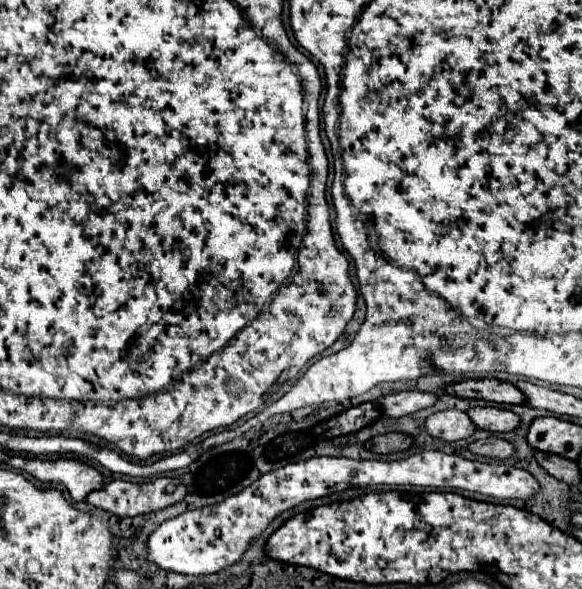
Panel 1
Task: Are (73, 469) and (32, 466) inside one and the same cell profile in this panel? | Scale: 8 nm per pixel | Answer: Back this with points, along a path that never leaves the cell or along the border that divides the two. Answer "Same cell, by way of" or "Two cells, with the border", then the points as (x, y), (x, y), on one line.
Same cell, by way of (53, 471)

